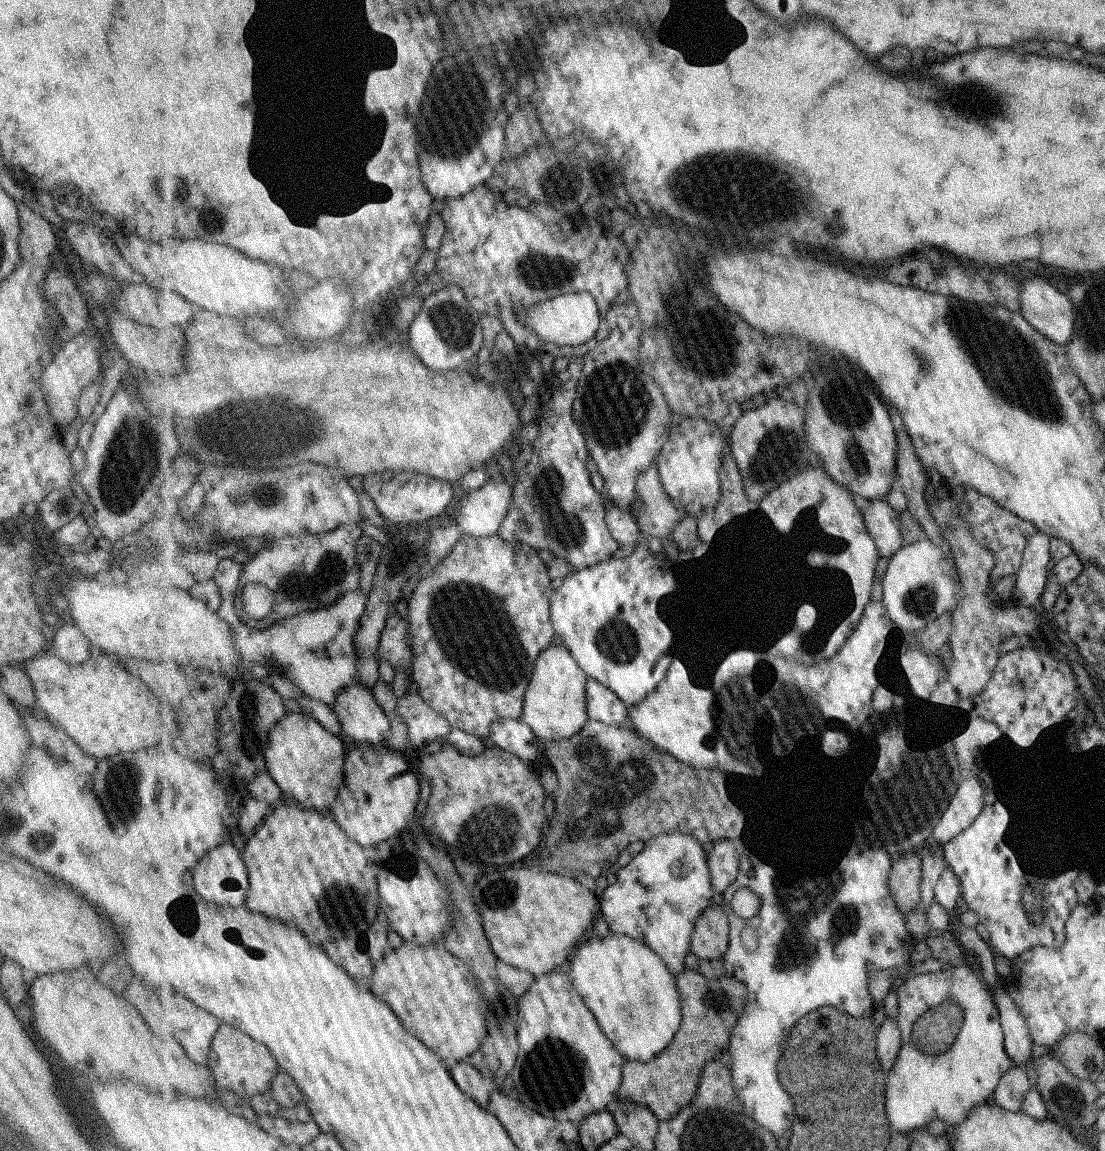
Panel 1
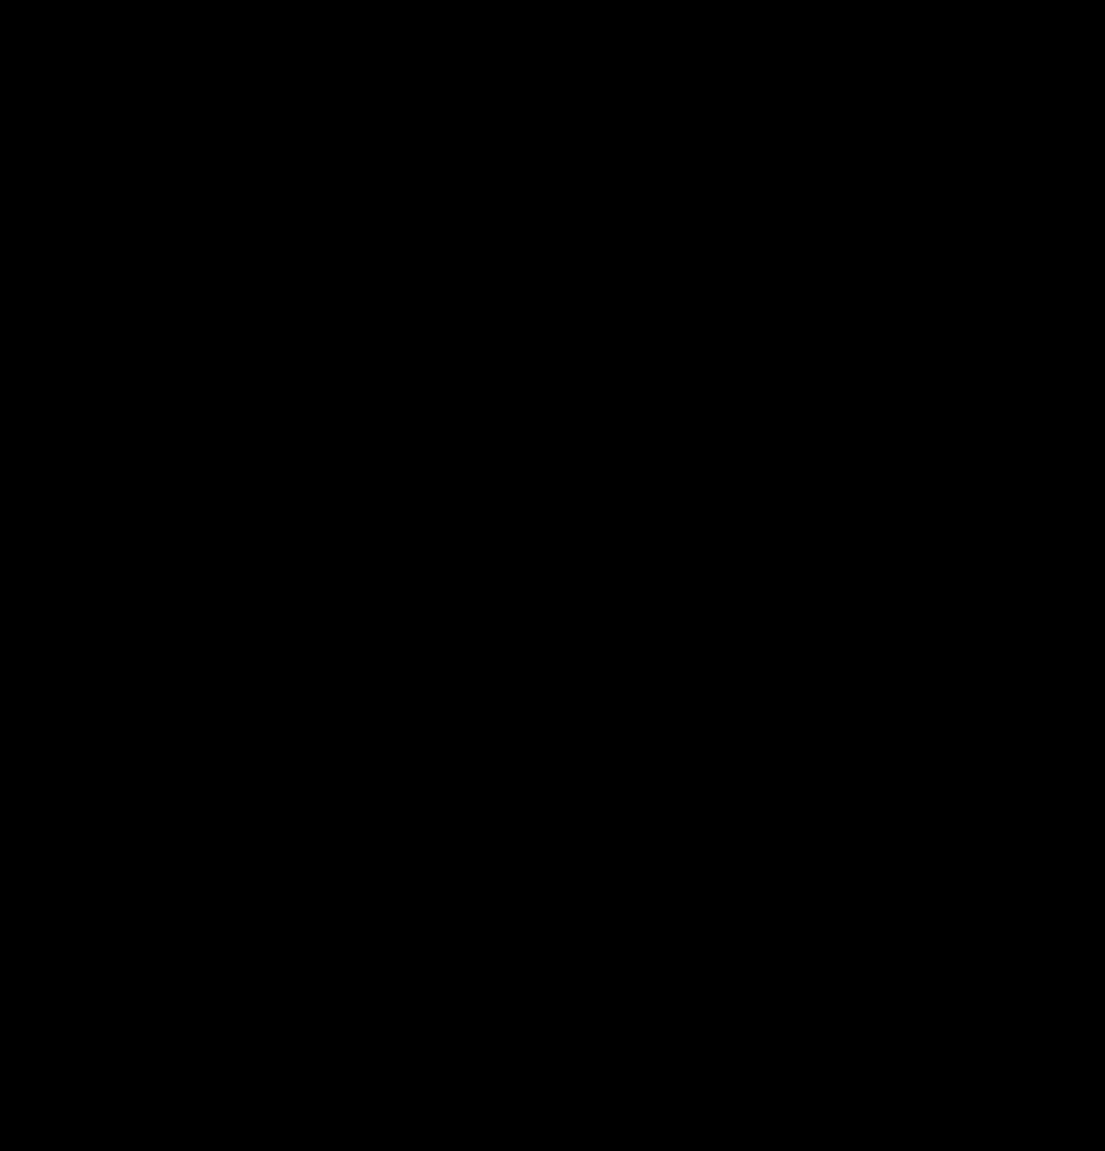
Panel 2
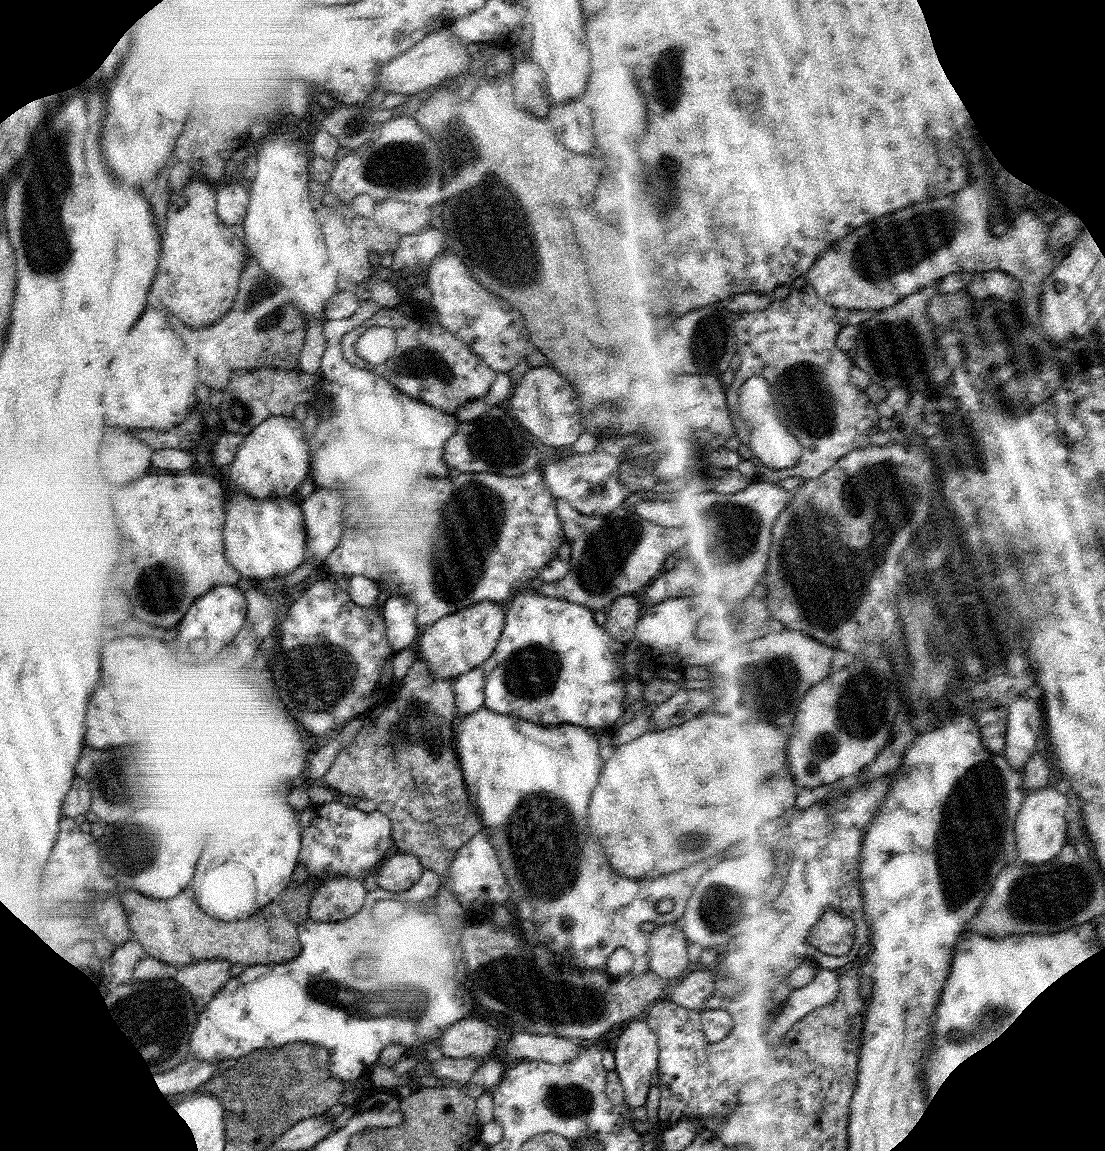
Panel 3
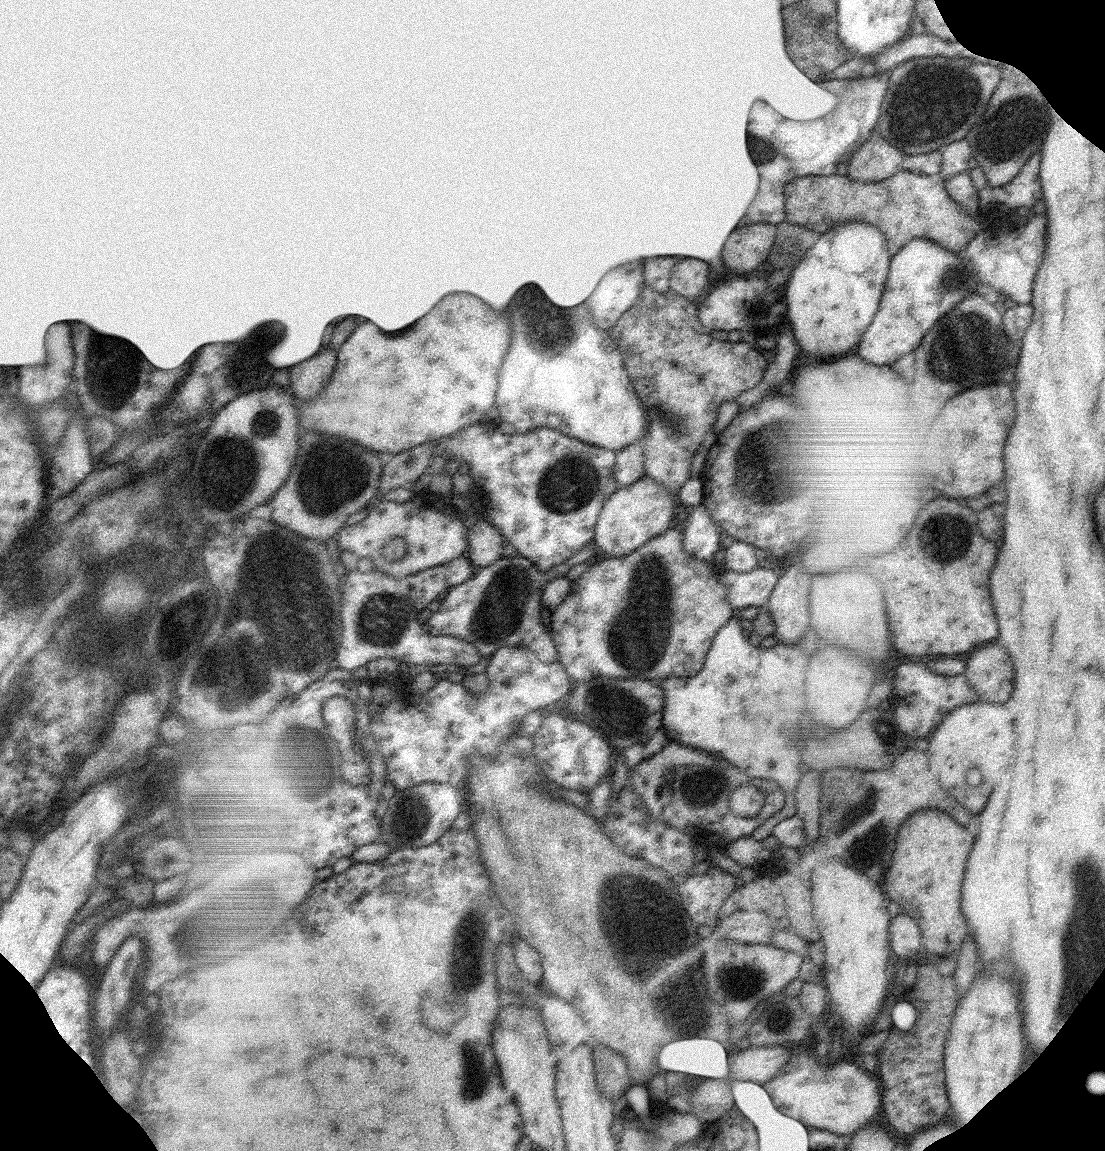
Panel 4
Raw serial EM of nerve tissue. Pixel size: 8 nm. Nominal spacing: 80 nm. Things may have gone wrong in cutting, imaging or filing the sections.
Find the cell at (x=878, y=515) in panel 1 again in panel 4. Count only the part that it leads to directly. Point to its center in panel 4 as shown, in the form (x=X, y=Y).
(x=308, y=374)

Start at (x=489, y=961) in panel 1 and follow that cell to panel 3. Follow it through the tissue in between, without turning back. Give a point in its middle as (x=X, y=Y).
(x=123, y=781)

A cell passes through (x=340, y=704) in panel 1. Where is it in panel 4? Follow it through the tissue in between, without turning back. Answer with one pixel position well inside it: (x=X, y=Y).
(x=787, y=605)

